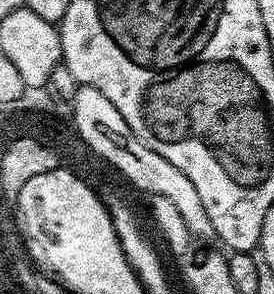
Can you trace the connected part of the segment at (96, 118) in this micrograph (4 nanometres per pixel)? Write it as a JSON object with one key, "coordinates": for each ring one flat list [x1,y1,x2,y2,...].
{"coordinates":[[79,87,70,122,98,158,103,159,109,167,113,166,122,177,129,178,138,189,145,190,145,195,166,196,166,200,174,200,174,208,178,208,193,239,208,240,213,237,210,216,206,216,206,207,194,189,194,184,190,184,190,176,186,176,186,172,178,172,178,168,174,168,166,156,158,156,154,148,138,140,130,124,122,120,122,112,118,112,118,108,114,108,114,104,110,104,110,100,98,92,98,88]]}

